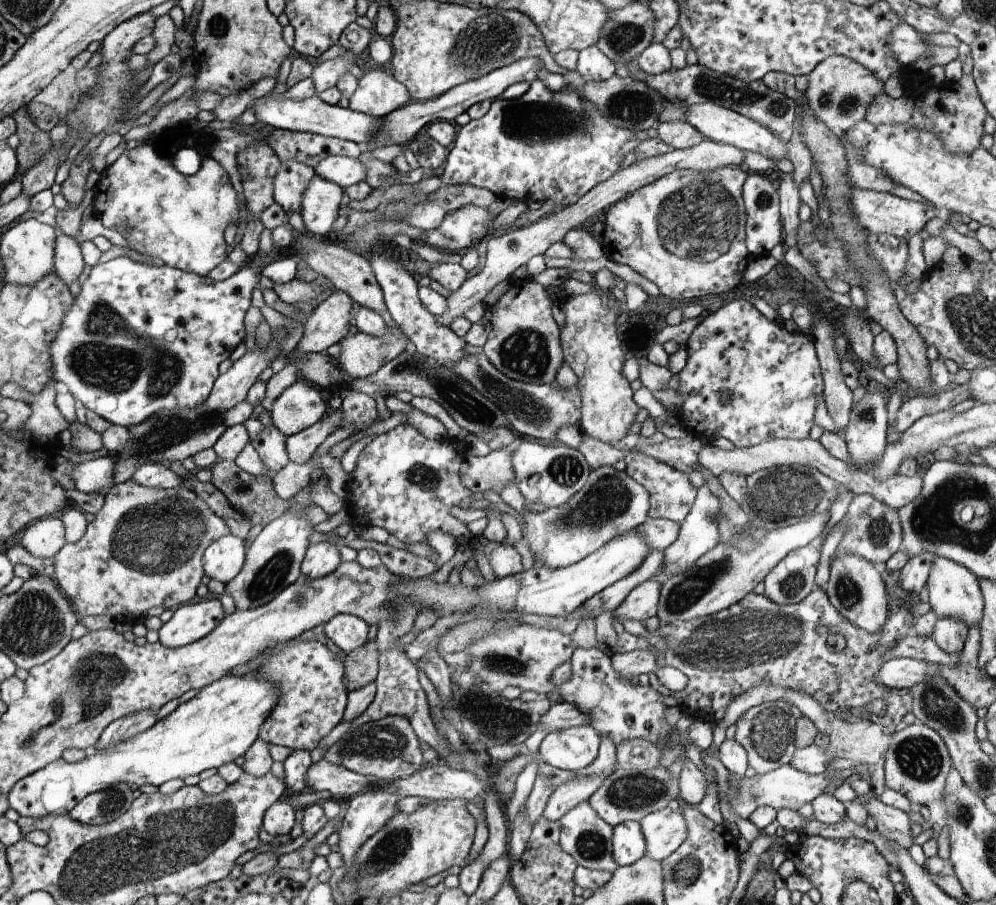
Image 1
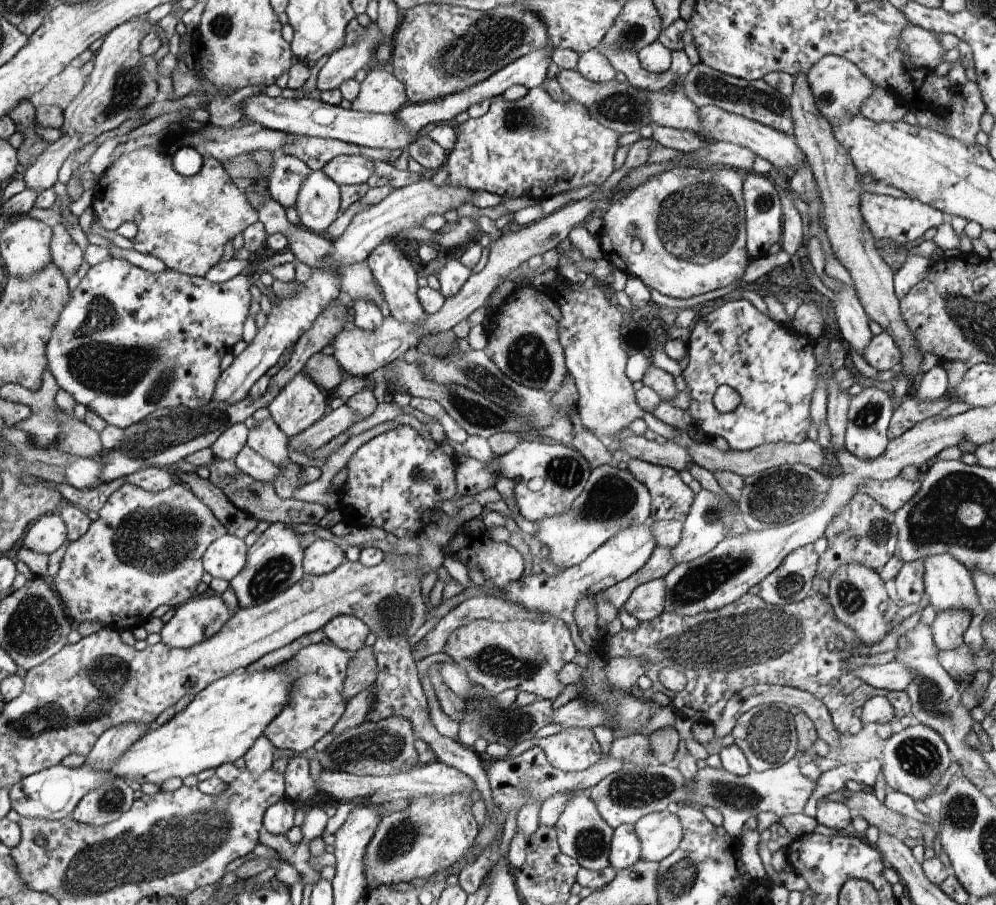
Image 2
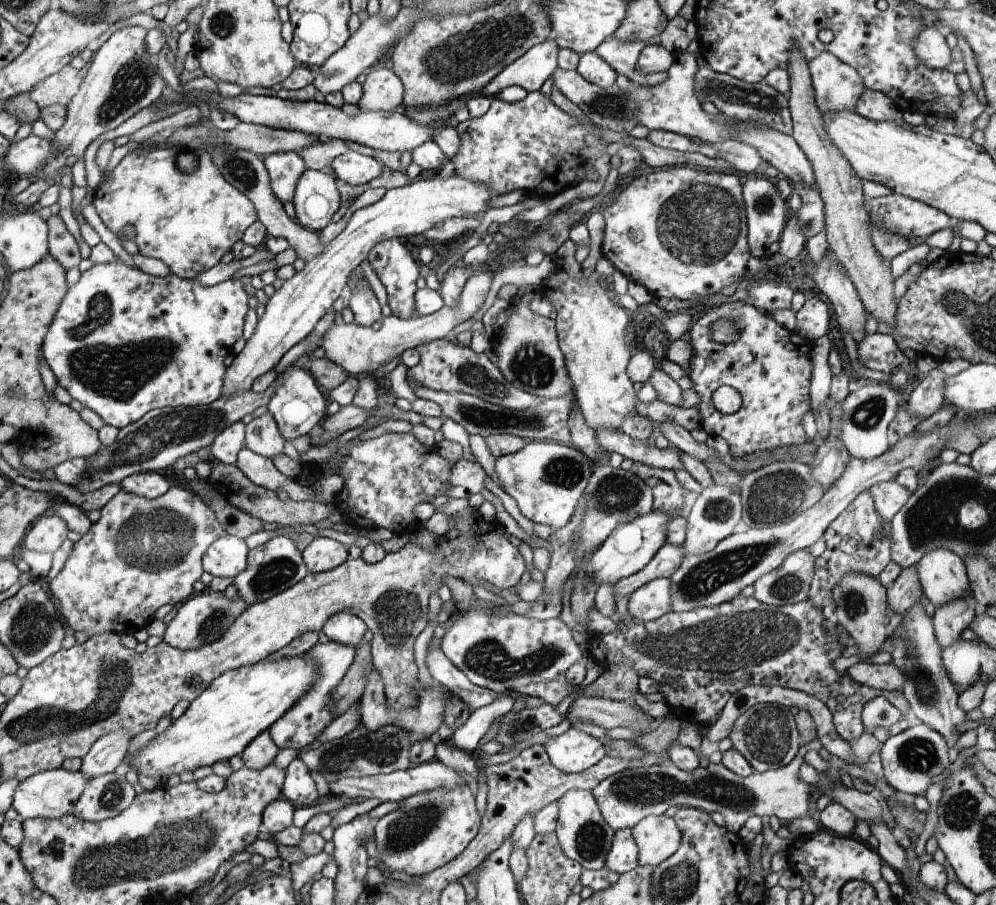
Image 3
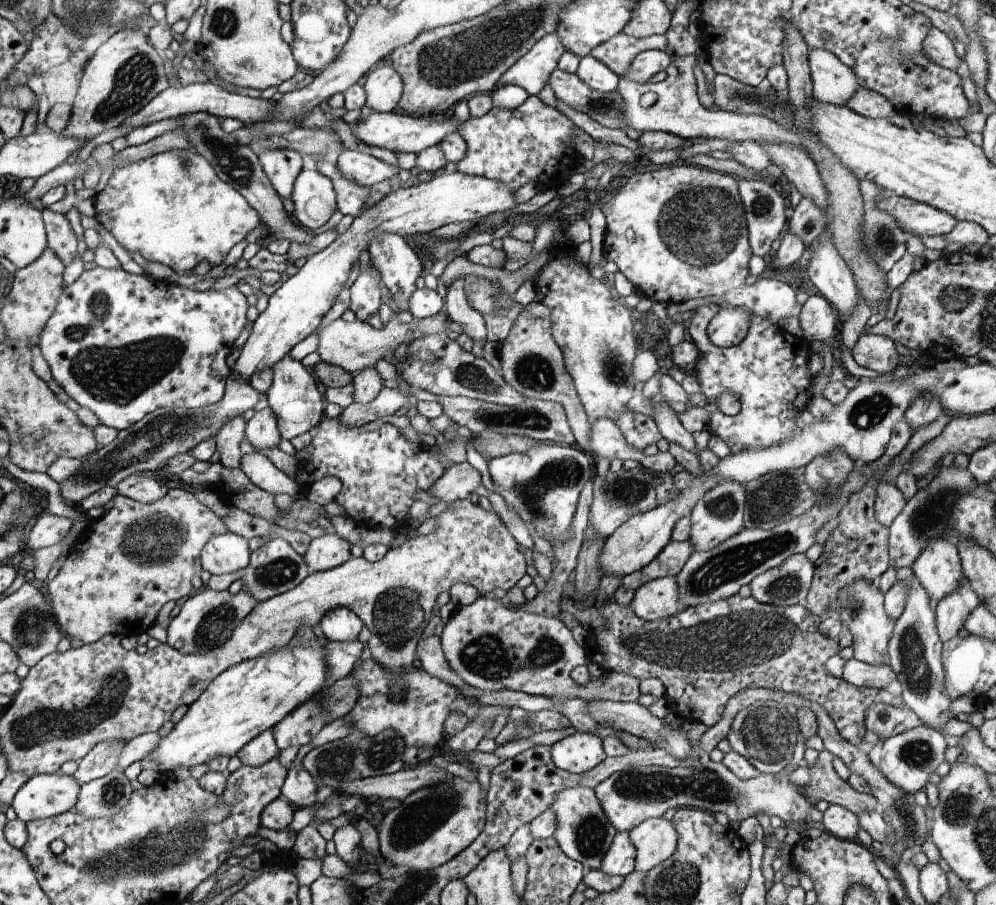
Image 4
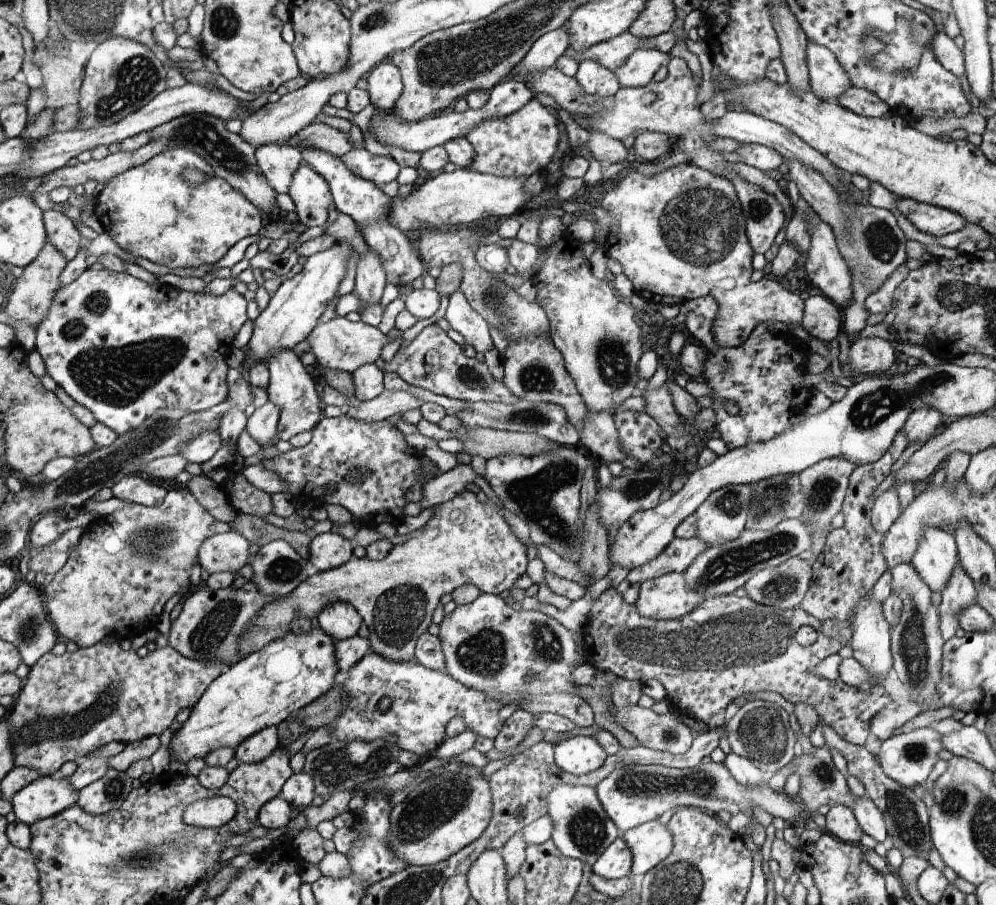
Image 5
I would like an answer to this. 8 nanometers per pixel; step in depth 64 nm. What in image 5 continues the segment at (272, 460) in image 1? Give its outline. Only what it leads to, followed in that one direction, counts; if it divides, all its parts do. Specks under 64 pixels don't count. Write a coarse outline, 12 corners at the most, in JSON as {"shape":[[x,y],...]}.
{"shape":[[268,400],[245,430],[260,446],[276,444],[280,408]]}

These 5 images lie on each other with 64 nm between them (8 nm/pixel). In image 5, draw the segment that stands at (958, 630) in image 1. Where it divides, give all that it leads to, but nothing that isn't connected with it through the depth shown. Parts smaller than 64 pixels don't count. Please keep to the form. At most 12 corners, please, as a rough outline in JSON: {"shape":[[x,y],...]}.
{"shape":[[955,565],[941,594],[939,628],[946,642],[958,630],[959,611],[976,603],[972,578]]}

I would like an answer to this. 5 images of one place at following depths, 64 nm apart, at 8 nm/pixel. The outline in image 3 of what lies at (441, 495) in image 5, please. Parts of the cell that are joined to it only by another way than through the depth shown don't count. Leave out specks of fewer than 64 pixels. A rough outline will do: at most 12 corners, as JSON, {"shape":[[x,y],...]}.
{"shape":[[463,457],[452,469],[450,497],[470,498],[485,487],[484,467]]}

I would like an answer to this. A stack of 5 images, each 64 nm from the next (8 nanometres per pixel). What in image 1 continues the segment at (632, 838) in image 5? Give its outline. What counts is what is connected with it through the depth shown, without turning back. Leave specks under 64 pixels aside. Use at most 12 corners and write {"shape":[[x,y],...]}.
{"shape":[[683,804],[639,820],[645,856],[663,861],[687,840]]}

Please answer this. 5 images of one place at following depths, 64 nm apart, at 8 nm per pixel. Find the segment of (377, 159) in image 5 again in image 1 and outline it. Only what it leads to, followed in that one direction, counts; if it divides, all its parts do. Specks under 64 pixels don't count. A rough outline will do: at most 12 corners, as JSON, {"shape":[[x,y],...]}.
{"shape":[[329,156],[315,174],[343,189],[366,180],[363,159]]}

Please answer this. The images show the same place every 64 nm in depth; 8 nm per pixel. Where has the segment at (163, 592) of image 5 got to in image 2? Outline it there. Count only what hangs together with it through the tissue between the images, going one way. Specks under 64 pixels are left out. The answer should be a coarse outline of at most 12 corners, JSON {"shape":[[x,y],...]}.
{"shape":[[125,483],[54,578],[119,632],[194,596],[226,533],[185,484]]}

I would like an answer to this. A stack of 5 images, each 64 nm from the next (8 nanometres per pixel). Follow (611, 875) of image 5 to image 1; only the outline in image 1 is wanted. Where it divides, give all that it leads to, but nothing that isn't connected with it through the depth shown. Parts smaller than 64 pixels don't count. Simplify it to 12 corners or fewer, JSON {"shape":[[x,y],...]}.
{"shape":[[640,822],[616,825],[612,854],[619,867],[645,856]]}

